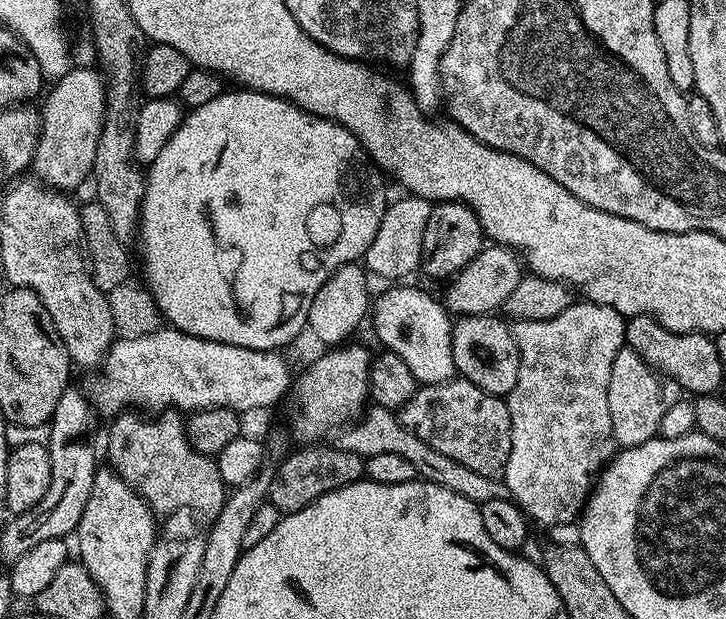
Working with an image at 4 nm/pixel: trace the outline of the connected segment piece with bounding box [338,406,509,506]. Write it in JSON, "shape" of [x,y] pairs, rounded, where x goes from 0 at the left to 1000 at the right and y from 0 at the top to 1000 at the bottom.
{"shape":[[[508,658],[489,683],[472,693],[471,703],[474,706],[466,711],[466,722],[471,727],[503,740],[515,733],[554,733],[554,740],[559,740],[559,746],[570,753],[574,771],[598,779],[603,785],[614,785],[614,792],[625,792],[625,798],[636,798],[636,805],[650,808],[658,817],[680,805],[701,806],[700,787],[693,774],[658,766],[654,759],[647,759],[647,753],[636,753],[636,746],[625,746],[625,740],[614,740],[614,733],[603,733],[603,727],[587,721],[581,708],[565,701],[551,685],[547,667],[539,659]]]}

